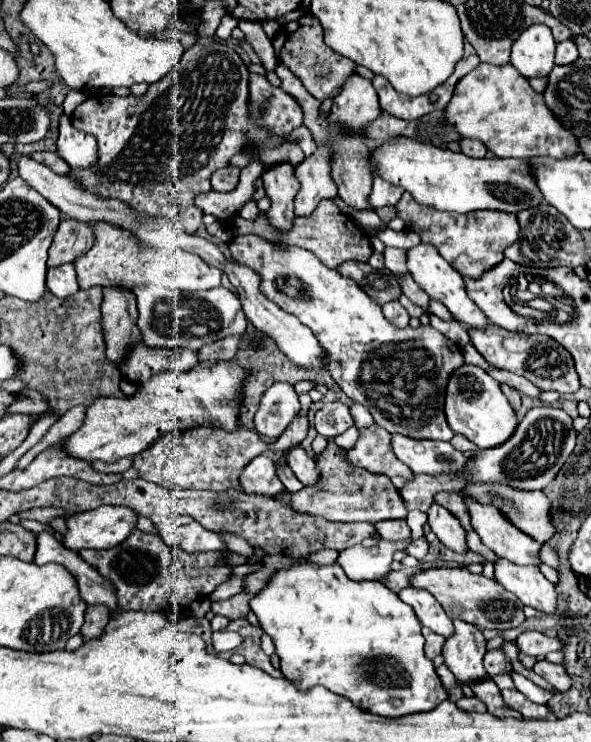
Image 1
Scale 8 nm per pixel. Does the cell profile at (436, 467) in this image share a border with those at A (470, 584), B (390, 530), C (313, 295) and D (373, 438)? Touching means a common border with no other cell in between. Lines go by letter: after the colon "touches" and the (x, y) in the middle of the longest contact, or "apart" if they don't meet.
A: apart
B: apart
C: touches (419, 439)
D: touches (399, 459)

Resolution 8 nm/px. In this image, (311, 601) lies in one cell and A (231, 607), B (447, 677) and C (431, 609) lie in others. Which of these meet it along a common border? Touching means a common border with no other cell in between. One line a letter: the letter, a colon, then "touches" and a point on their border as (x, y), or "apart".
A: touches (248, 602)
B: touches (440, 680)
C: touches (411, 607)

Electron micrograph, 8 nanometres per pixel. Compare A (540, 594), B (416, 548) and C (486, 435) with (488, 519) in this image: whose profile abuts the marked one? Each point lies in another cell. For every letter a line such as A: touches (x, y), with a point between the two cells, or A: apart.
A: touches (516, 563)
B: apart
C: apart

